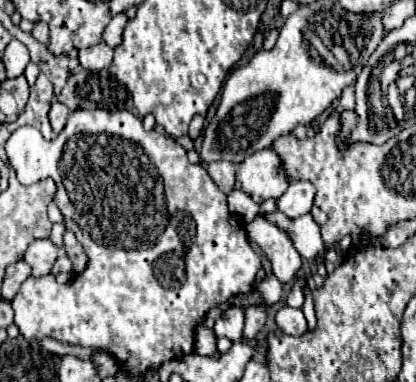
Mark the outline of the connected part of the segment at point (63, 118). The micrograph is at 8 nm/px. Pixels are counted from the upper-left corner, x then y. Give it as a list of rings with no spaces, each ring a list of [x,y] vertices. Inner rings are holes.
[[[55,101],[51,105],[51,111],[49,111],[49,121],[51,121],[51,127],[55,133],[63,131],[63,127],[67,125],[67,117],[69,117],[69,109],[63,103]]]

